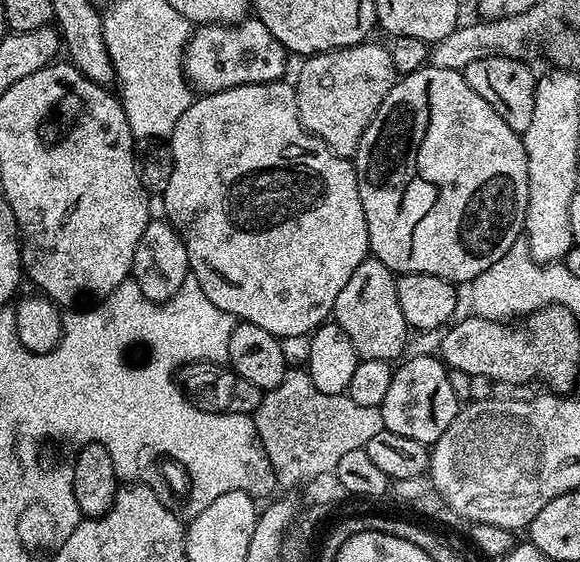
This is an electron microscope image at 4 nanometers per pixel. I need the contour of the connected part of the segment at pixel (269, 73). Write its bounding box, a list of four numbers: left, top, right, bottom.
[181,16,287,94]

